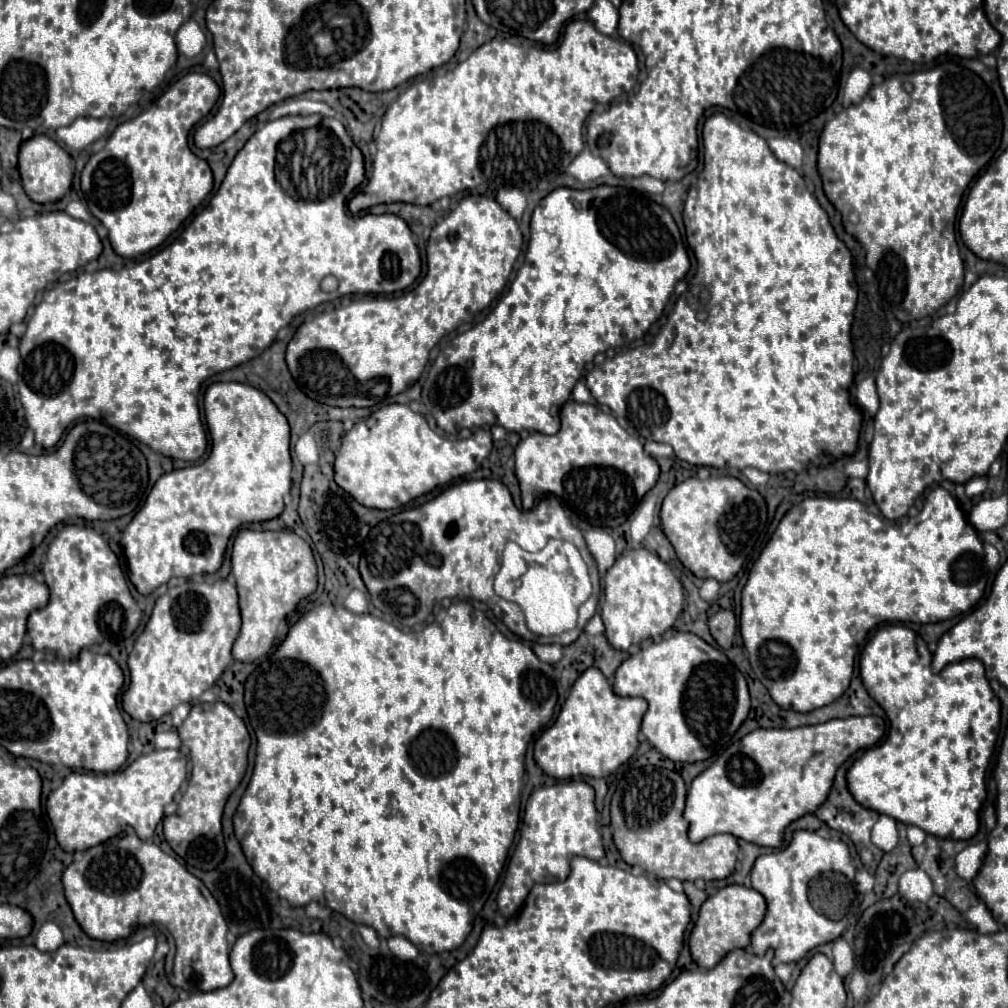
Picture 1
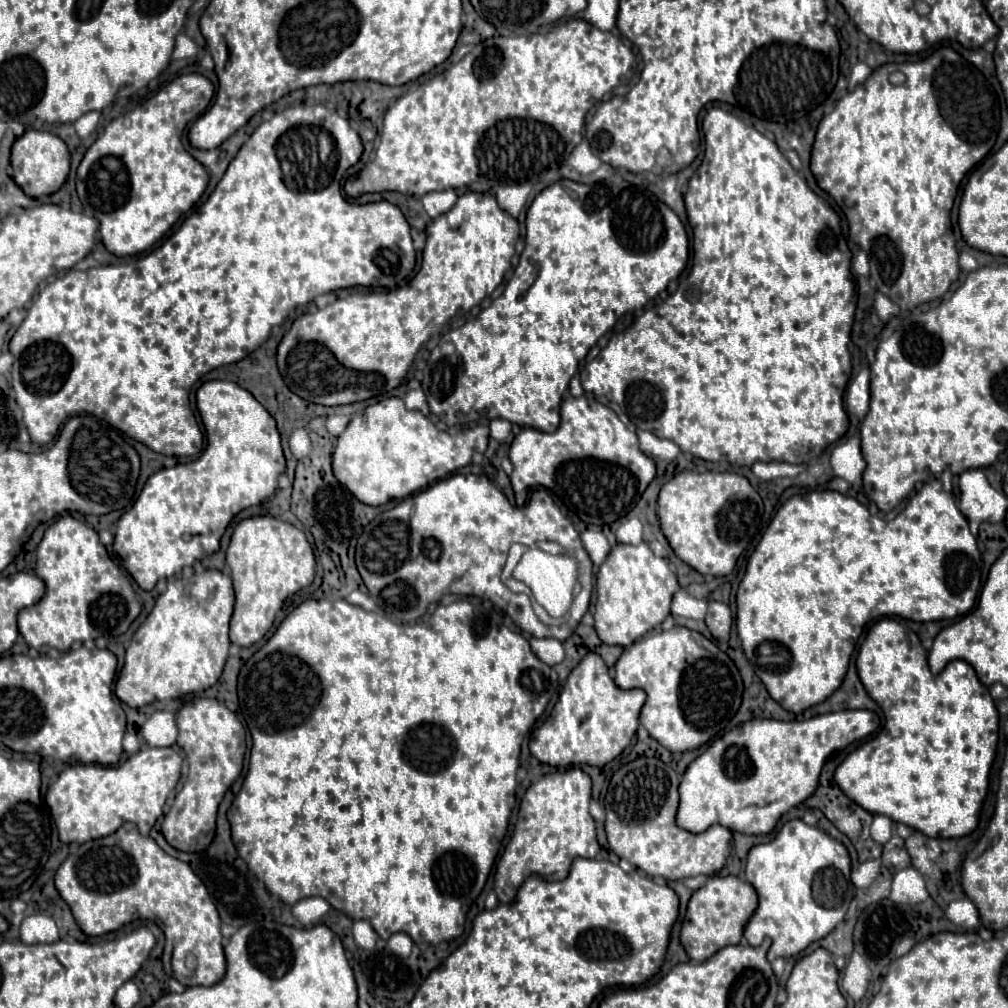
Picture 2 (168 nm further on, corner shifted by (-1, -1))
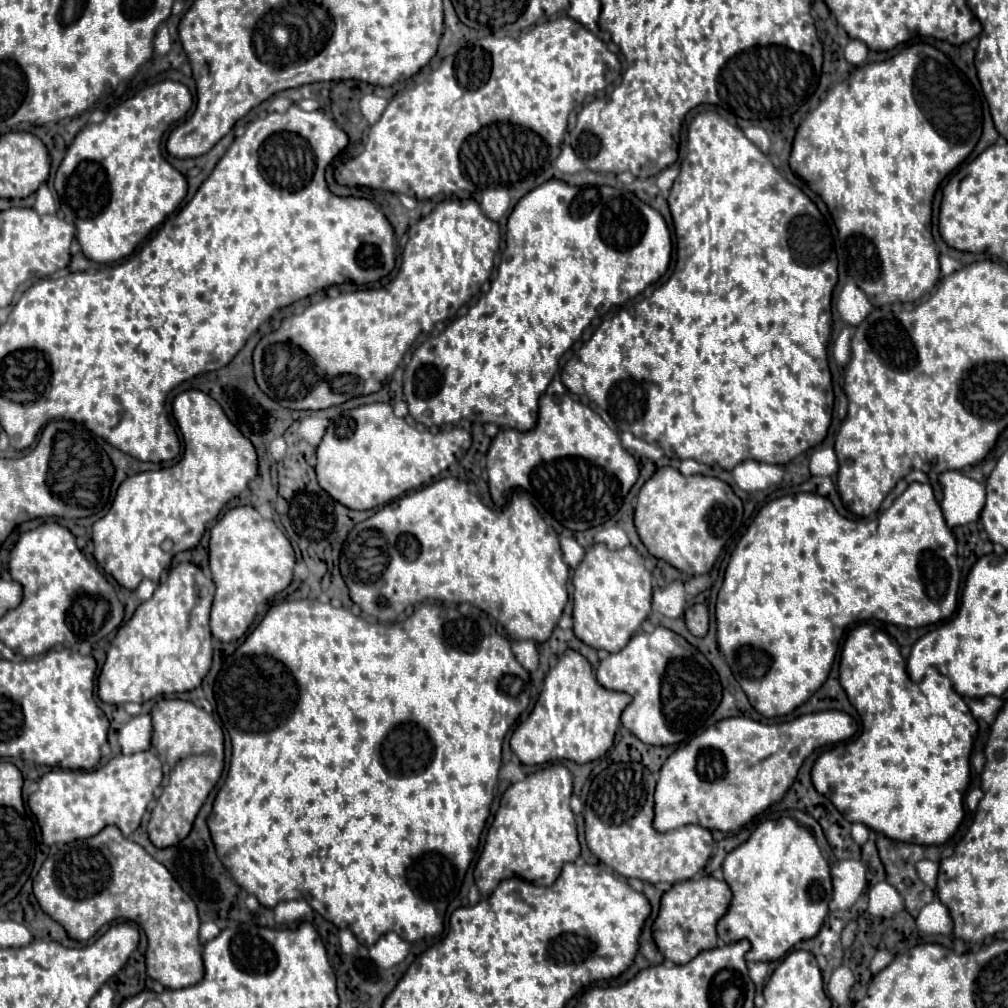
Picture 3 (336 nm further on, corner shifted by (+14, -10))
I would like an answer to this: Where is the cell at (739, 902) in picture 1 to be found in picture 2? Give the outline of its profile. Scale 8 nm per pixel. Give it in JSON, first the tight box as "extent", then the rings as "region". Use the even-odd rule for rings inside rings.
{"extent":[679,875,757,961],"region":[[[735,875],[709,877],[707,883],[697,891],[693,891],[689,899],[679,933],[683,949],[693,961],[707,961],[721,947],[737,945],[743,937],[743,927],[755,909],[757,909],[757,893],[747,881]]]}

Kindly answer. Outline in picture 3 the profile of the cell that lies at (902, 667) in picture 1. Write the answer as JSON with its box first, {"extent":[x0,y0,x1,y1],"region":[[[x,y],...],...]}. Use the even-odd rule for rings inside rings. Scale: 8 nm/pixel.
{"extent":[812,624,978,844],"region":[[[860,624],[850,630],[842,648],[840,684],[862,718],[862,734],[816,760],[812,768],[814,788],[828,796],[848,822],[866,824],[898,842],[944,844],[964,818],[962,800],[970,782],[970,752],[978,732],[968,704],[938,670],[930,670],[918,684],[912,682],[898,644],[874,624]]]}

